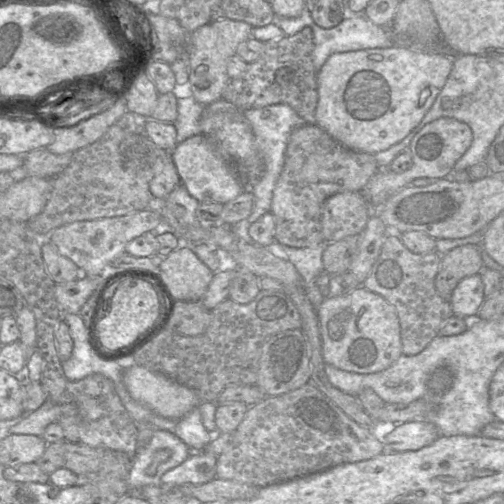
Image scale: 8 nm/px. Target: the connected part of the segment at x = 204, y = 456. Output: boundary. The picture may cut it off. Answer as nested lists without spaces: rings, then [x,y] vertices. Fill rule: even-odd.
[[[191,451],[189,457],[177,467],[167,471],[161,477],[162,493],[182,484],[201,485],[216,478],[216,455],[208,451]],[[206,465],[206,471],[200,472],[199,466]]]

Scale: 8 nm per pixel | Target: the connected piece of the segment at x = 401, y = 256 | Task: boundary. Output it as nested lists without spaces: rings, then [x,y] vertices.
[[[390,232],[382,245],[378,259],[373,264],[362,286],[381,295],[397,311],[402,353],[407,356],[419,354],[436,336],[442,325],[453,315],[448,301],[437,292],[435,278],[441,266],[438,252],[416,254],[401,241],[401,234]]]

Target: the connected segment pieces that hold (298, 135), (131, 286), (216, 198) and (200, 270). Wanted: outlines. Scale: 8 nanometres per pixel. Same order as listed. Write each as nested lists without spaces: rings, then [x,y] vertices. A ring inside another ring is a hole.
[[[317,124],[296,128],[289,138],[284,166],[273,191],[270,212],[275,219],[276,243],[295,248],[327,244],[321,223],[325,200],[339,192],[362,192],[377,171],[374,154],[346,148]]]
[[[142,279],[124,280],[116,289],[111,310],[97,323],[97,339],[105,351],[116,351],[130,345],[138,334],[149,328],[158,316],[158,297],[155,289]]]
[[[195,135],[178,143],[171,151],[171,157],[181,183],[199,203],[225,204],[245,190],[232,162],[225,159],[204,135]]]
[[[187,244],[163,257],[155,271],[175,302],[201,300],[214,275]]]

